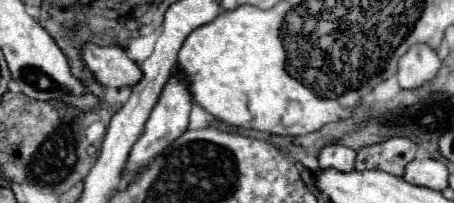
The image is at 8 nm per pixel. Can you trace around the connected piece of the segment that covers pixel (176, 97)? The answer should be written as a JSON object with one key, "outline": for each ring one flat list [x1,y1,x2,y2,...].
{"outline":[[173,70,173,74,169,76,169,80,167,80,167,84,159,96,159,102,155,104,155,108,153,108,153,112,145,124,143,136,137,140,137,144,133,146,133,150,129,154,125,176,133,176,133,174,137,174,137,168,151,164,157,154,161,154,173,140,177,140,187,130,191,104,193,104,193,98,191,98,191,92,187,90,187,80,183,78,183,82,179,82,179,78,175,78,175,70]]}

